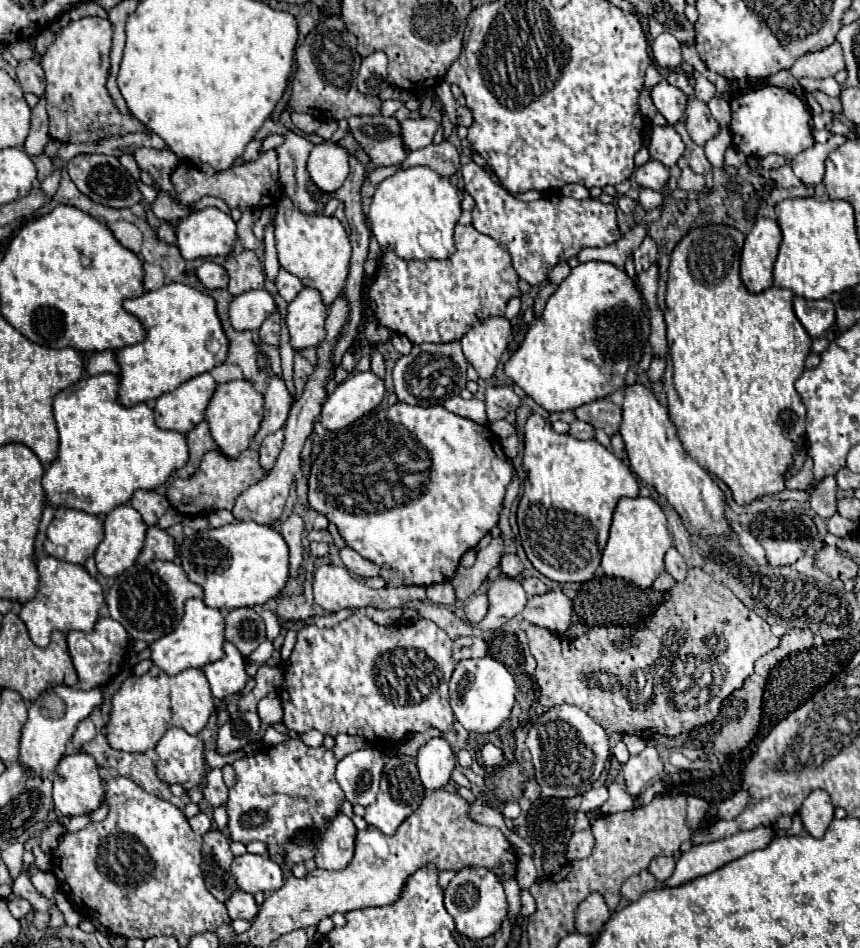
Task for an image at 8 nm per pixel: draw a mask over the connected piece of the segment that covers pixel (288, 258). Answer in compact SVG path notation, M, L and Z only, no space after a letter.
M284 199L284 209L280 209L280 217L274 221L274 235L276 235L276 249L280 265L300 277L304 287L312 287L320 291L324 305L332 305L336 295L344 289L346 275L348 275L348 261L350 261L350 241L336 217L326 215L304 215L294 209L290 199Z

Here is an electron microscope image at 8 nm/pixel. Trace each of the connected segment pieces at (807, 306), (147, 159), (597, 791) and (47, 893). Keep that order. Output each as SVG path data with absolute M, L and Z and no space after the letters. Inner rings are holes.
M794 297L794 311L812 339L824 337L826 331L836 321L834 305L828 299L812 301L812 299L804 299L804 297Z
M136 149L134 159L138 167L146 173L150 173L156 181L156 185L168 193L174 195L174 187L170 183L170 173L178 165L178 157L166 149L166 151L156 151L156 149Z
M602 785L602 787L592 787L592 789L588 789L586 793L582 793L582 805L580 805L580 809L584 811L584 813L588 813L588 811L596 811L596 809L600 809L602 807L602 803L608 799L608 789Z
M38 871L30 879L32 879L32 885L36 887L36 891L54 903L54 891L56 891L56 879L54 879L54 875Z

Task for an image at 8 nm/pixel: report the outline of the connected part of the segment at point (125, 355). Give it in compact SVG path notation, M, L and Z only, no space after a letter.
M168 283L156 291L126 299L124 309L138 317L146 331L146 339L116 351L116 361L120 365L120 405L132 407L136 403L154 401L160 395L174 391L184 381L224 363L228 341L216 315L214 299L194 287Z

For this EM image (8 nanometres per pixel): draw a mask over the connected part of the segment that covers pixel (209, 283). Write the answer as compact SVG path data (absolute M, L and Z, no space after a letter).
M206 261L200 265L200 269L196 271L200 283L206 287L206 289L224 289L228 285L228 275L226 275L226 269L218 263L212 263L212 261Z

